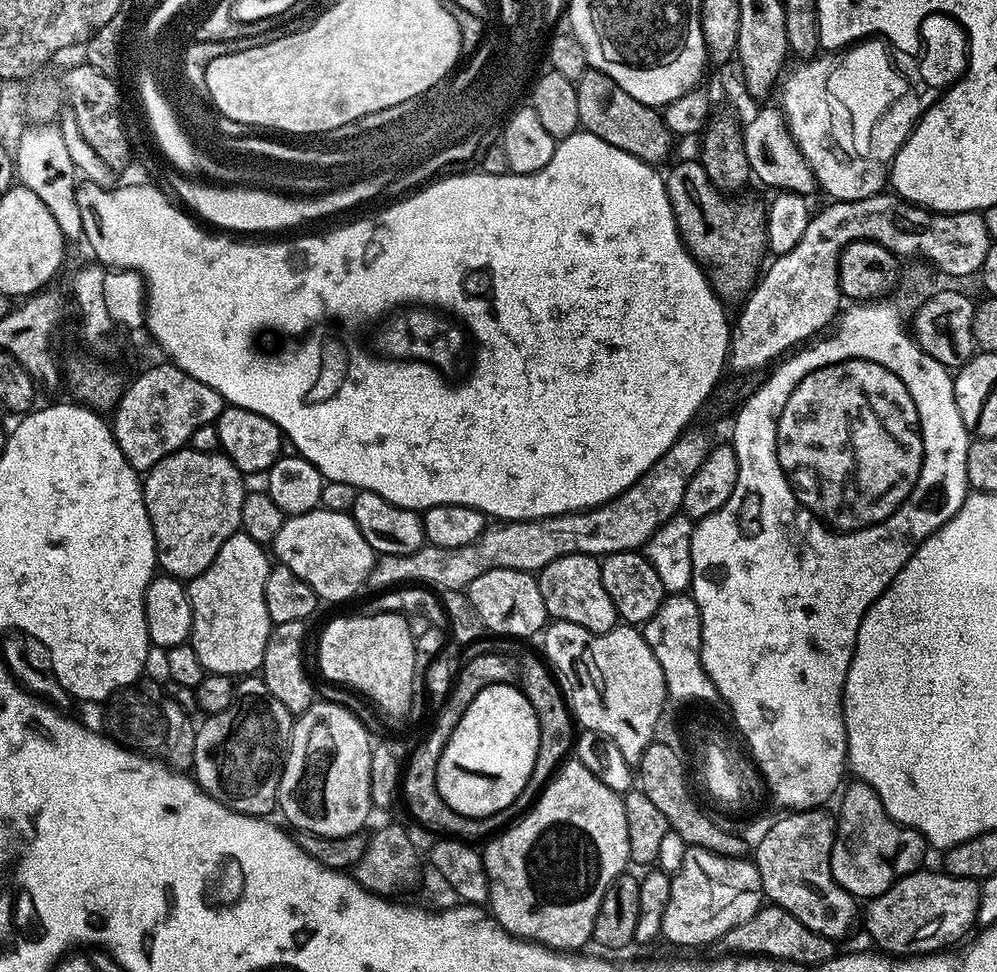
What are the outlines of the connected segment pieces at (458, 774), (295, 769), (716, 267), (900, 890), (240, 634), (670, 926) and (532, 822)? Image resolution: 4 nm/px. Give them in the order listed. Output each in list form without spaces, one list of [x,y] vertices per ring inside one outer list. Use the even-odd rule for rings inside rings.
[[[515,683],[487,685],[466,706],[458,726],[450,734],[448,745],[442,750],[442,758],[436,767],[438,794],[454,810],[463,816],[488,816],[498,810],[506,810],[522,794],[522,786],[534,770],[534,758],[538,754],[539,726],[534,707],[524,697]]]
[[[321,699],[314,702],[300,716],[295,717],[292,738],[284,757],[284,769],[278,793],[278,812],[284,815],[300,832],[312,832],[326,838],[342,838],[363,829],[368,815],[374,812],[370,792],[371,752],[373,737],[342,706]]]
[[[699,162],[674,165],[672,173],[667,173],[666,183],[680,239],[684,241],[685,248],[696,259],[696,263],[706,270],[712,291],[724,302],[746,301],[752,295],[752,290],[760,280],[766,264],[764,256],[766,257],[768,252],[768,213],[765,205],[760,205],[756,200],[736,200],[740,198],[733,198],[721,192],[709,182],[706,170]]]
[[[917,870],[908,876],[902,876],[893,882],[880,896],[873,896],[867,901],[868,909],[863,909],[862,924],[872,935],[877,949],[885,954],[915,956],[917,954],[936,954],[947,949],[955,940],[963,941],[972,923],[977,923],[980,915],[980,884],[970,878],[950,876],[943,870]]]
[[[241,530],[224,543],[202,575],[187,581],[192,603],[190,643],[205,673],[239,678],[255,668],[263,669],[266,642],[274,627],[266,610],[266,578],[270,567],[267,555],[265,545],[254,542],[254,538]]]
[[[687,847],[681,868],[672,876],[670,902],[666,902],[666,914],[662,914],[660,936],[684,948],[723,941],[734,926],[760,911],[764,899],[762,878],[751,859],[722,857],[710,850]]]
[[[575,758],[565,759],[564,763],[556,769],[556,775],[544,785],[544,791],[540,793],[540,797],[536,799],[535,804],[523,816],[513,820],[499,834],[493,835],[484,846],[482,855],[484,857],[484,869],[488,875],[488,898],[486,904],[490,909],[490,915],[511,936],[519,936],[522,940],[546,944],[549,948],[557,950],[583,949],[580,947],[592,940],[594,918],[598,918],[598,906],[602,906],[602,898],[606,894],[606,886],[610,886],[610,882],[614,882],[614,878],[621,876],[630,864],[628,858],[630,854],[630,830],[626,830],[626,806],[624,805],[623,795],[610,790],[610,786],[605,786],[603,782],[598,782],[598,778],[594,778],[594,774],[590,774],[590,770],[586,770],[586,766],[582,766],[580,760]]]

